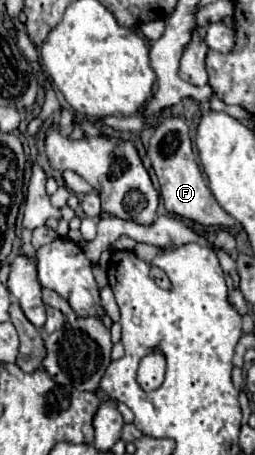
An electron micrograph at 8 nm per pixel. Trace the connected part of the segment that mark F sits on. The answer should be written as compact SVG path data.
M167 117L163 119L151 141L149 141L149 149L147 155L153 163L153 169L157 173L157 181L159 181L159 189L165 201L165 209L169 213L187 217L195 223L207 225L207 227L233 227L233 217L229 213L223 211L223 207L217 203L217 199L213 197L209 185L205 183L199 165L195 163L195 155L191 149L191 139L189 139L189 129L185 125L183 119L179 117Z

